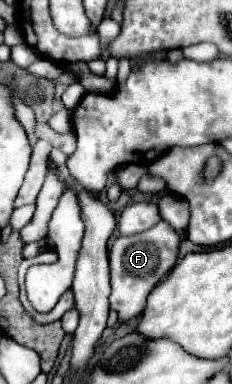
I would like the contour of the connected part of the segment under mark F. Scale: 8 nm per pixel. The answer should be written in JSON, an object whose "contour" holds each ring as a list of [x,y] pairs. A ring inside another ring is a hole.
{"contour":[[[161,220],[157,226],[143,234],[135,236],[119,236],[109,252],[109,272],[111,272],[111,308],[117,312],[119,322],[129,322],[137,318],[145,310],[145,302],[149,292],[161,282],[163,276],[171,272],[177,262],[179,252],[179,236],[177,232]]]}

